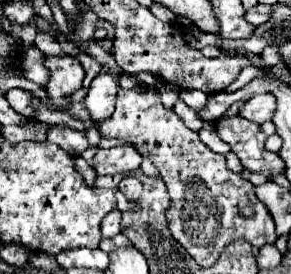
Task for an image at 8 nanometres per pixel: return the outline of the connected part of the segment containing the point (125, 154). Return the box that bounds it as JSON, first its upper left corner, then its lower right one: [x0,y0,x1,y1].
[93,145,141,175]

